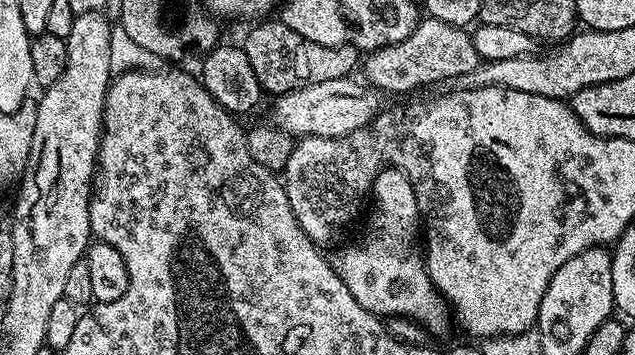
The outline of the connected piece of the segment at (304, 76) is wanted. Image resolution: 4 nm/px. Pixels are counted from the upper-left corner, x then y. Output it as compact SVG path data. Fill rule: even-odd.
M261 21L256 25L258 27L253 27L249 32L245 35L245 40L243 40L243 46L245 48L245 52L247 53L247 57L251 61L251 69L255 69L255 77L259 81L259 85L261 86L262 92L268 93L270 91L270 96L276 97L278 95L286 95L287 93L291 93L295 89L303 89L307 85L315 85L319 81L335 81L336 79L343 79L354 74L353 70L358 70L359 67L359 52L356 47L352 47L351 45L343 45L342 47L328 47L327 45L315 45L315 41L307 41L307 37L299 37L299 33L295 33L295 29L287 29L287 25L280 21L274 21L274 23L265 23L269 21Z

